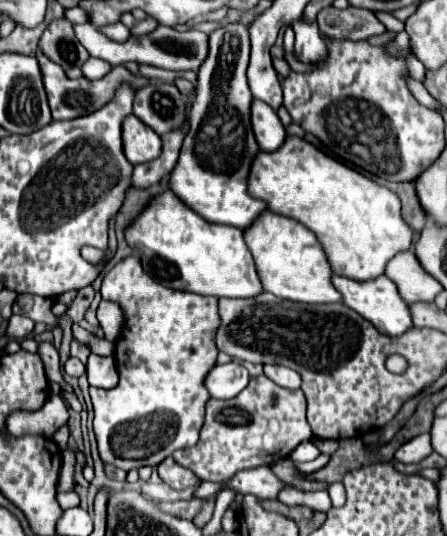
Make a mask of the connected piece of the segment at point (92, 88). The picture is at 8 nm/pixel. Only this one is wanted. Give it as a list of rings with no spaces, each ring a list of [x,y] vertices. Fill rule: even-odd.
[[[40,50],[36,52],[36,58],[40,62],[40,70],[42,70],[42,76],[44,76],[44,86],[46,86],[46,92],[48,92],[48,104],[50,104],[50,112],[52,112],[52,120],[72,120],[72,118],[78,118],[78,116],[86,116],[86,114],[92,114],[96,110],[100,110],[106,102],[110,102],[116,94],[116,90],[122,86],[122,84],[128,84],[132,88],[142,88],[148,84],[148,78],[144,76],[134,76],[130,74],[124,66],[116,66],[112,68],[112,72],[108,72],[104,78],[100,80],[88,80],[88,78],[78,78],[78,80],[70,80],[64,70],[54,64],[52,60],[48,60]]]

